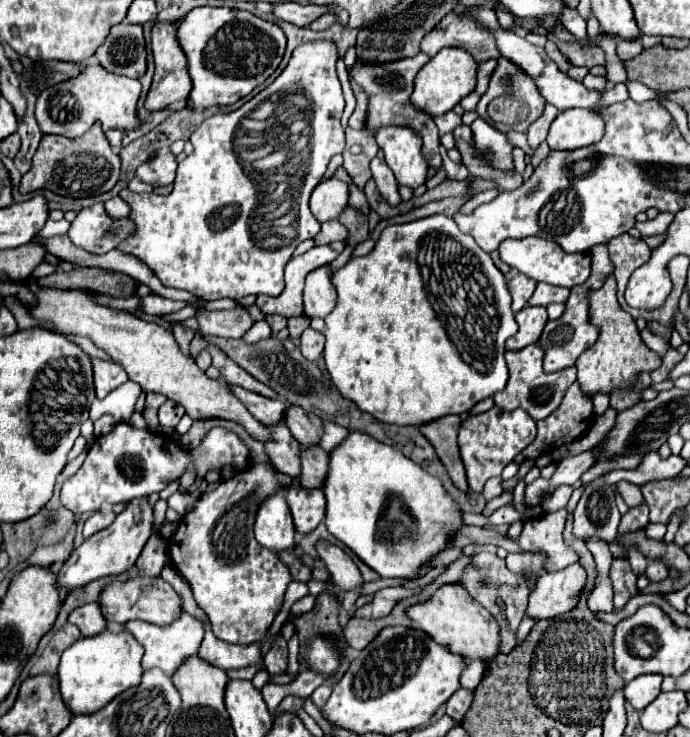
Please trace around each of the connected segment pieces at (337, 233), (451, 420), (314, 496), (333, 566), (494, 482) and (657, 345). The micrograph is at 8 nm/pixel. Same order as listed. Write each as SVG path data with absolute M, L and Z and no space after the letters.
M329 220L321 226L321 232L315 236L315 244L329 244L333 240L347 240L349 232L339 220Z
M443 416L443 418L437 418L433 422L421 424L419 430L433 444L433 448L435 448L439 460L443 462L443 466L447 468L447 474L453 480L453 484L461 492L469 492L463 462L461 462L459 448L457 448L457 430L459 430L459 426L461 426L459 416Z
M293 486L285 494L287 504L291 506L295 530L301 534L309 534L319 526L325 518L325 496L319 488L301 488Z
M319 540L315 544L315 548L319 554L319 560L327 566L327 570L329 570L339 592L347 592L347 590L351 590L363 582L357 566L339 546L335 546L327 540Z
M497 476L497 478L491 478L491 480L487 480L487 484L485 484L485 488L483 488L483 496L485 496L485 500L491 500L491 498L495 498L495 496L499 496L503 490L501 490L501 476Z
M647 328L641 331L640 334L645 345L654 352L657 352L661 357L663 357L670 348L669 344L667 344L663 338L652 334Z

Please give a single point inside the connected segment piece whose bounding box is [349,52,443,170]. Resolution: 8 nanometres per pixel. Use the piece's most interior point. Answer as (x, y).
(389, 85)

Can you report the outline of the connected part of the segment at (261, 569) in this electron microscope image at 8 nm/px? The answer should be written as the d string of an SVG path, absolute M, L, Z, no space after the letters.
M257 462L251 468L243 470L241 476L227 478L215 490L205 492L195 504L195 508L183 516L175 536L169 540L171 562L175 564L177 572L189 582L195 602L205 610L211 620L215 636L225 642L251 644L261 640L281 608L285 588L291 582L291 574L287 566L283 566L283 562L279 560L277 552L265 550L263 546L259 546L259 542L255 542L253 522L259 506L269 496L285 490L289 484L293 484L293 478L281 474L269 462Z

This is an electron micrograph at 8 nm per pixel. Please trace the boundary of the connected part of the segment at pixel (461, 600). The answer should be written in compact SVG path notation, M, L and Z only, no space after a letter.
M443 584L437 588L437 592L415 606L407 610L407 616L415 622L417 628L425 630L435 638L437 642L443 642L453 650L455 654L461 654L469 660L475 658L493 658L499 652L499 626L491 618L491 614L475 602L463 584Z

